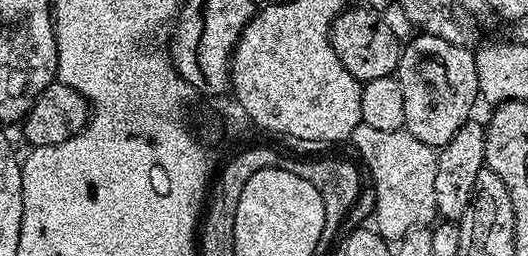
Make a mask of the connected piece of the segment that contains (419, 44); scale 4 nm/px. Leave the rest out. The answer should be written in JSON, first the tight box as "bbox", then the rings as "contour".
{"bbox":[395,33,480,148],"contour":[[[418,33],[404,43],[395,76],[403,88],[404,129],[411,136],[423,140],[423,144],[434,148],[446,146],[451,136],[455,136],[455,132],[459,132],[459,128],[474,117],[473,105],[479,102],[480,90],[476,56],[470,47],[447,44],[447,40],[439,40],[439,36]]]}

